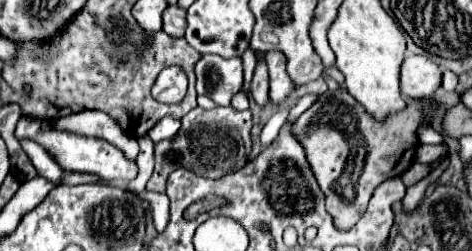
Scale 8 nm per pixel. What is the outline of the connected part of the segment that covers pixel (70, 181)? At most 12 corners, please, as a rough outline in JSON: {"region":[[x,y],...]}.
{"region":[[63,171],[63,185],[97,183],[99,175]]}

